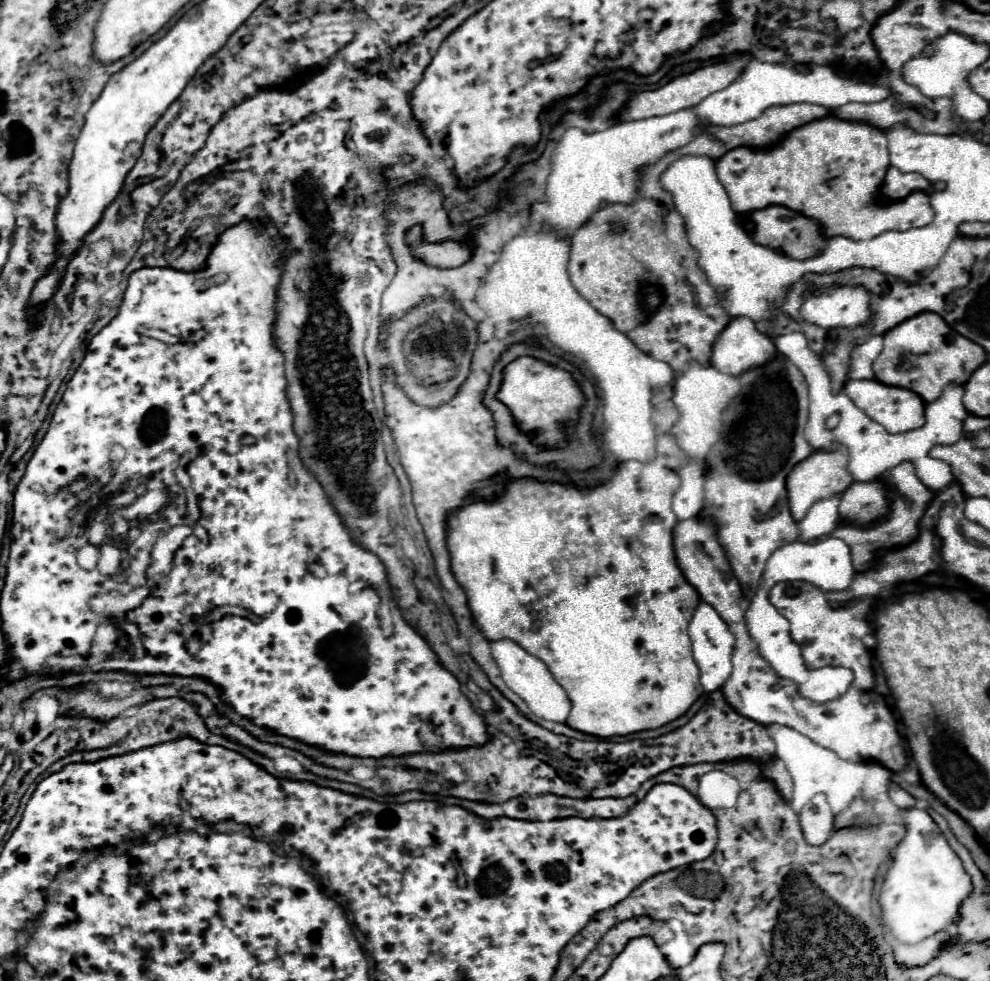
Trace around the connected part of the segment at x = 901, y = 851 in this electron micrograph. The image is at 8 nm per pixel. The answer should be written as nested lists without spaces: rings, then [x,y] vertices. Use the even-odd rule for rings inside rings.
[[[915,807],[902,813],[906,836],[892,854],[880,886],[878,904],[886,930],[904,944],[918,944],[960,920],[960,906],[972,894],[974,886],[962,860],[950,848],[930,815]]]

